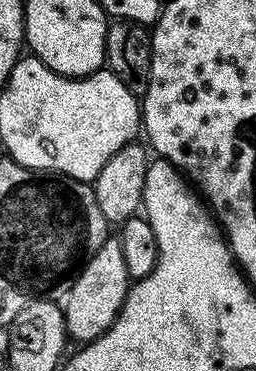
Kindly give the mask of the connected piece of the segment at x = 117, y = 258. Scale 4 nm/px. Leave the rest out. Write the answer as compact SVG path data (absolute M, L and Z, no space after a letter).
M108 238L97 253L87 262L84 270L77 275L77 281L69 287L63 300L66 330L73 340L88 342L99 338L115 322L127 298L131 281L127 274L127 262L123 262L123 246L120 239Z

